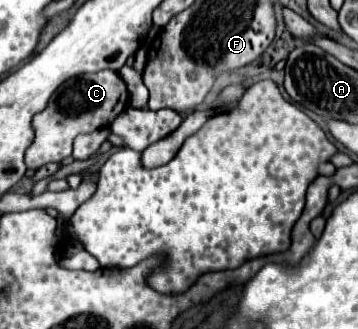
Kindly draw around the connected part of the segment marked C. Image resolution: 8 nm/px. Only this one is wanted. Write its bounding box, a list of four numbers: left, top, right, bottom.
[25,71,129,169]

